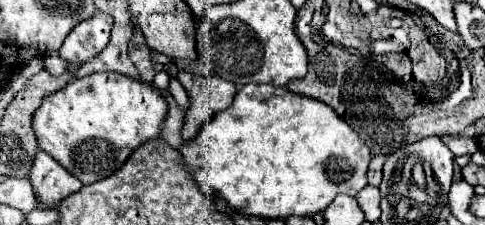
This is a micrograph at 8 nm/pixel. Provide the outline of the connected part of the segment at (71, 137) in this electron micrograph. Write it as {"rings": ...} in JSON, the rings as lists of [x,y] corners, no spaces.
{"rings":[[[97,72],[83,78],[75,78],[71,84],[67,84],[53,96],[47,96],[33,114],[33,130],[37,136],[37,144],[43,152],[59,160],[59,164],[83,184],[93,184],[117,172],[135,148],[139,148],[147,140],[157,138],[165,116],[167,102],[157,90],[149,88],[149,84],[115,72]]]}

